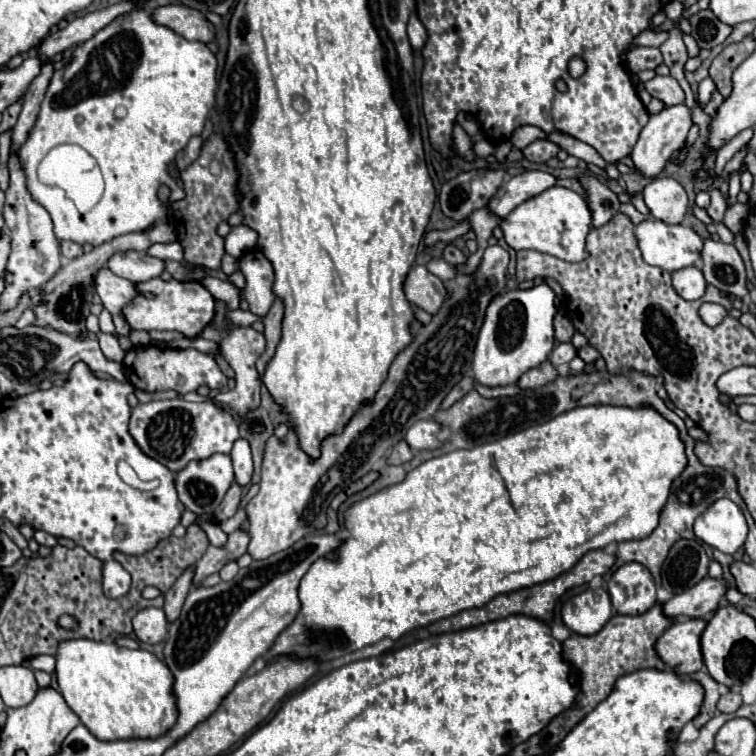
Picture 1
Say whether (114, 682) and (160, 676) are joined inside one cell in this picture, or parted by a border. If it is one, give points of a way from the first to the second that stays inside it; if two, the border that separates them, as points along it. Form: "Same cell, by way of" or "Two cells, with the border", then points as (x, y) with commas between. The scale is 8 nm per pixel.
Same cell, by way of (120, 682), (134, 676)

